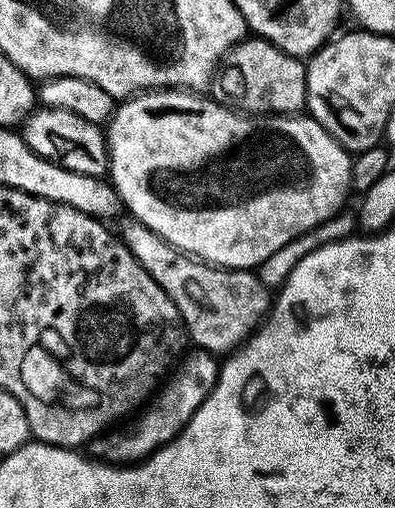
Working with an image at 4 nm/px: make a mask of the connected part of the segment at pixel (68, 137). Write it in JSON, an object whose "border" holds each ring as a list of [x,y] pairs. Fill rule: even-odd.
{"border":[[[37,108],[25,119],[19,130],[31,152],[69,172],[100,179],[109,168],[107,134],[98,123],[83,120],[63,108]]]}

